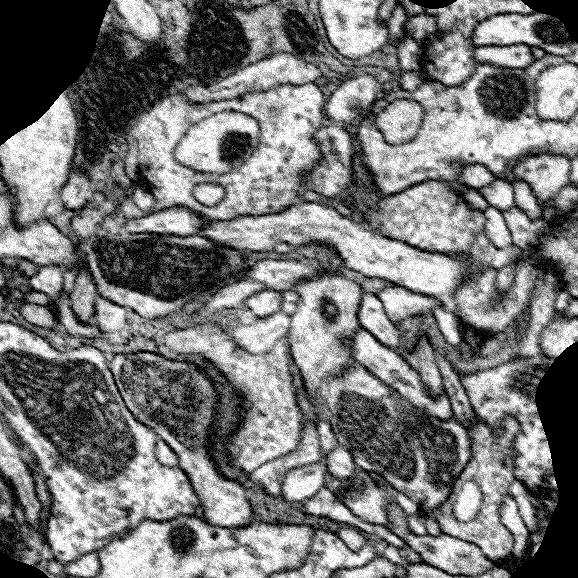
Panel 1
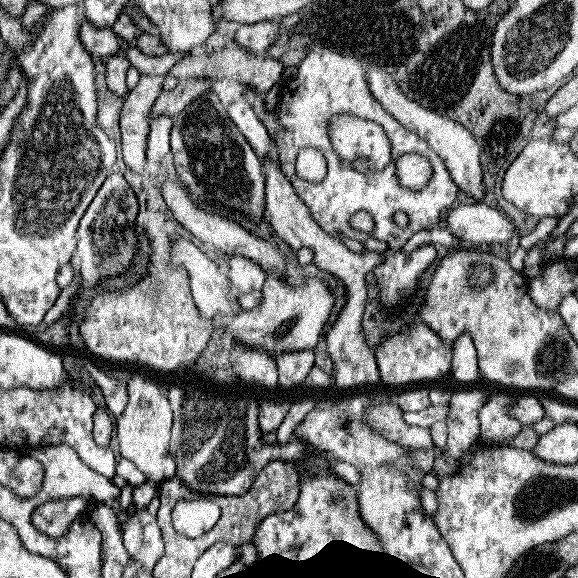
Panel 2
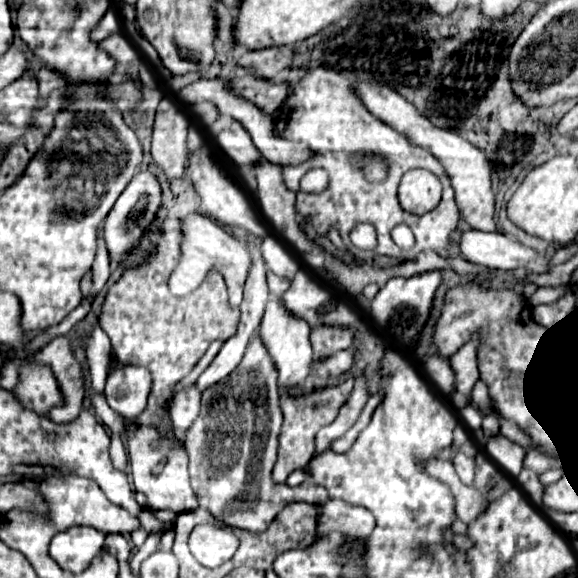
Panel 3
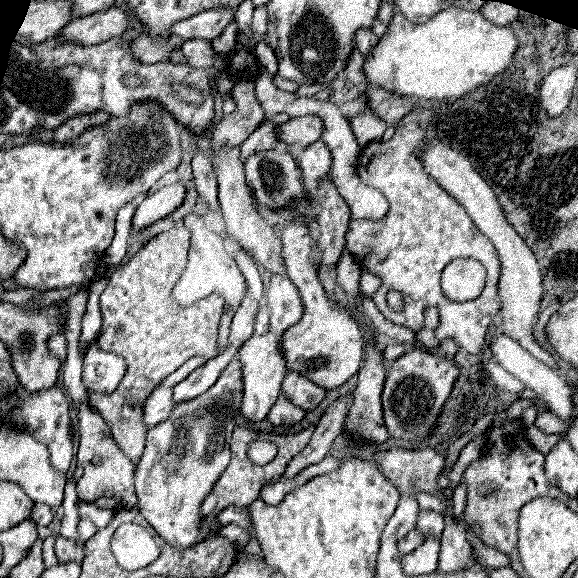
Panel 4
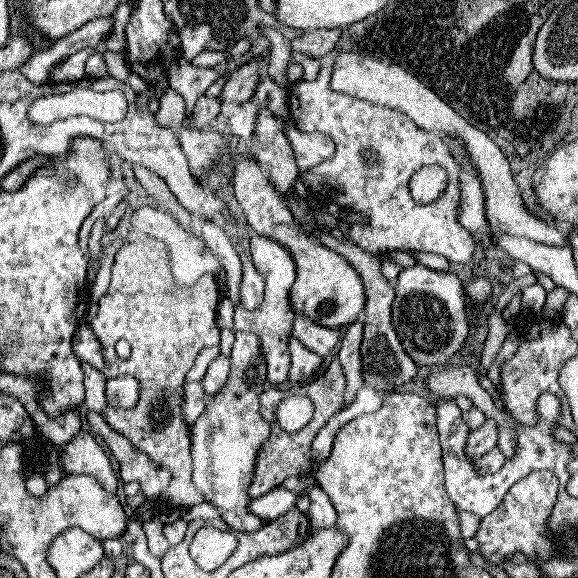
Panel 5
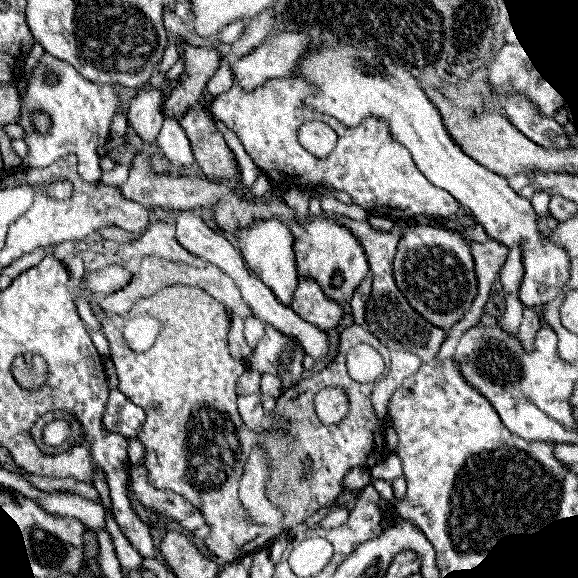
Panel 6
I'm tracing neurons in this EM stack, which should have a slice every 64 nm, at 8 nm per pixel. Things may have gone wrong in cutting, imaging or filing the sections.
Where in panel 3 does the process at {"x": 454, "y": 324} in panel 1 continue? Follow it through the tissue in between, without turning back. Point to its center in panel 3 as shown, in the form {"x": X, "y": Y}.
{"x": 349, "y": 439}

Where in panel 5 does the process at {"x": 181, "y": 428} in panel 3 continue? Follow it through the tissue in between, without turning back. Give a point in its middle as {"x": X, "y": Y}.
{"x": 194, "y": 399}

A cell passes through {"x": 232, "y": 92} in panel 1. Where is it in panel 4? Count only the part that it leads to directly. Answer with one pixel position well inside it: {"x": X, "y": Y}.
{"x": 520, "y": 290}

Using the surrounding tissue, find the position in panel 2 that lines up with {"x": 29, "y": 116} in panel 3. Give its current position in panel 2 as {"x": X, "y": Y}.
{"x": 6, "y": 114}

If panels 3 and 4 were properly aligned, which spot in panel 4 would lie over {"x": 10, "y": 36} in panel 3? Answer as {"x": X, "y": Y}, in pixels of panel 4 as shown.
{"x": 113, "y": 0}

